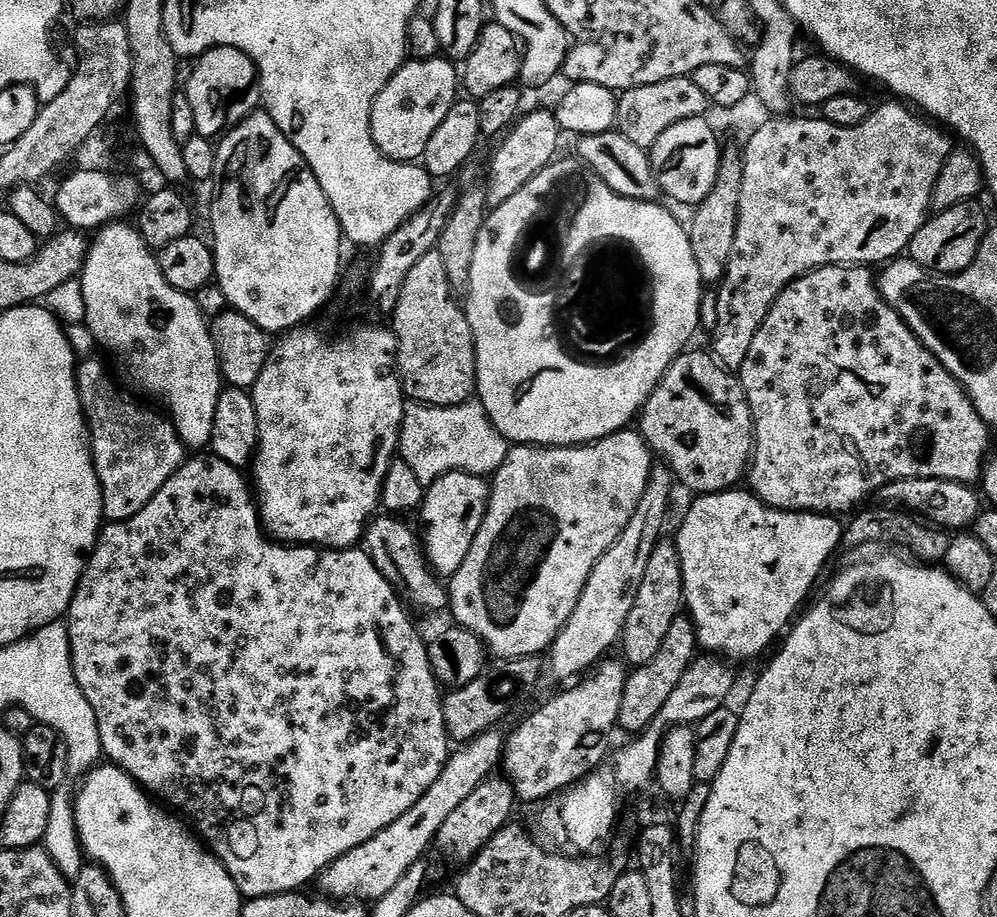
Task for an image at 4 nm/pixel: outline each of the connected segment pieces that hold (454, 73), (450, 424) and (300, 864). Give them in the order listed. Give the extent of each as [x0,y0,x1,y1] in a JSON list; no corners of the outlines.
[[372,58,458,162],[398,402,509,486],[66,454,450,900]]

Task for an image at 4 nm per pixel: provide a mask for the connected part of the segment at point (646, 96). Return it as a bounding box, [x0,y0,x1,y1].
[616,76,709,150]

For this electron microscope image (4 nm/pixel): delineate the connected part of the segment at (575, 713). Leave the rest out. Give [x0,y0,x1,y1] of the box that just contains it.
[502,659,628,801]

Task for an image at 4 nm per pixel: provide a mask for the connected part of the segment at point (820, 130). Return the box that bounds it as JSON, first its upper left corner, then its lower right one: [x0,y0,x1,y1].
[711,99,954,373]

